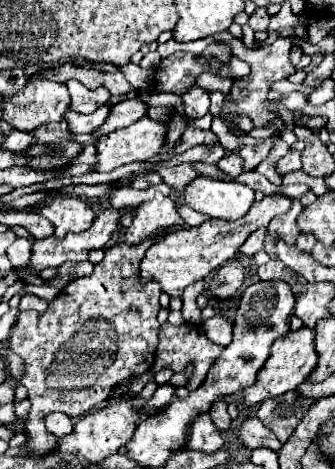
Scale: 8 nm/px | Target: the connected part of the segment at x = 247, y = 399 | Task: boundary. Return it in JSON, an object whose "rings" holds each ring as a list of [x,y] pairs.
{"rings":[[[302,327],[298,331],[290,331],[286,337],[274,341],[270,357],[266,359],[264,367],[260,369],[256,383],[242,391],[242,401],[246,405],[256,405],[256,403],[262,403],[264,399],[292,391],[292,389],[296,389],[296,385],[300,385],[302,381],[308,379],[308,373],[312,373],[312,369],[316,367],[316,361],[318,361],[316,349],[312,345],[312,333],[314,333],[312,329]]]}

